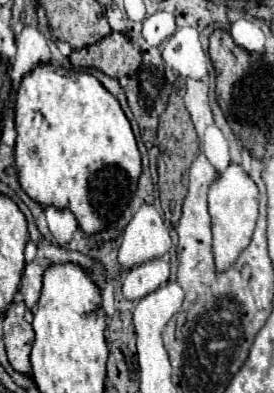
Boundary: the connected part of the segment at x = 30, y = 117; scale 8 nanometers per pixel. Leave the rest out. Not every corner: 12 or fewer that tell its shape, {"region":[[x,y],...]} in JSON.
{"region":[[38,65],[18,87],[20,187],[114,225],[140,179],[118,99]]}

